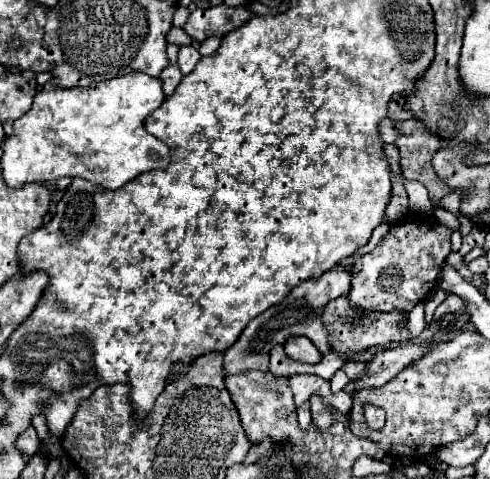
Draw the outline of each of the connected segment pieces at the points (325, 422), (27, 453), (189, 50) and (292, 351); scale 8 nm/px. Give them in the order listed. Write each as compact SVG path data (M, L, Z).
M316 395L310 399L310 403L312 403L312 419L314 419L316 427L320 431L326 431L332 425L332 413L330 413L332 407L330 405L324 405L322 399L316 397Z
M28 427L28 429L18 437L16 447L24 453L24 459L26 459L26 461L28 461L28 459L32 459L36 453L40 453L42 445L40 445L40 439L38 439L38 435L36 435L34 427Z
M192 45L180 47L180 53L178 53L178 67L180 67L180 71L182 71L184 75L188 75L188 73L196 67L198 59L200 59L200 53L198 53Z
M296 337L296 339L288 339L288 343L284 345L286 353L296 359L296 361L302 361L302 363L318 363L322 359L320 351L316 349L316 345L308 339L308 337Z

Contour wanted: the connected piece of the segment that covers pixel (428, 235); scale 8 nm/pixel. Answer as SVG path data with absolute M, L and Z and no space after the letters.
M436 222L394 223L376 249L358 259L358 275L354 275L354 289L348 295L350 303L366 311L400 309L402 313L410 313L416 303L422 303L438 287L440 267L450 253L452 229Z

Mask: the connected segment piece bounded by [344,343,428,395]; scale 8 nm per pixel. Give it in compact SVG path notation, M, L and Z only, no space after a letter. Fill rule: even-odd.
M404 343L396 349L376 353L374 359L368 363L368 373L360 381L348 383L344 387L346 393L354 393L364 387L382 387L390 379L394 379L404 367L412 365L416 359L424 357L428 351L428 345L416 345L416 343Z

